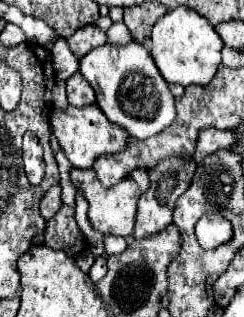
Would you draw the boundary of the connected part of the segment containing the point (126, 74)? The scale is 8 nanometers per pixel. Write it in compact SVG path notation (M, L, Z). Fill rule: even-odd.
M139 42L105 44L81 58L79 72L95 90L97 106L109 122L123 128L131 138L145 140L163 132L177 116L169 84L159 74L147 46Z

